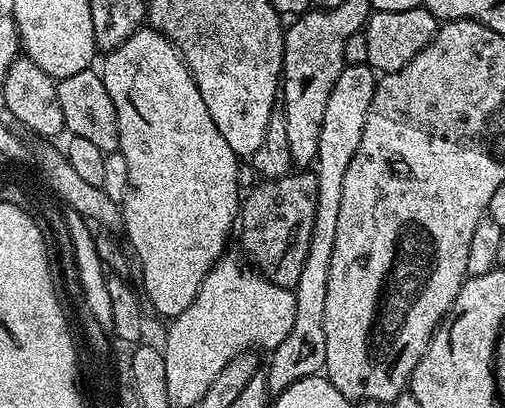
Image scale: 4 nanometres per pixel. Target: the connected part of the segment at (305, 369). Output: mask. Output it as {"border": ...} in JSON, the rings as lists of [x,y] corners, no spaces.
{"border":[[[365,64],[362,66],[345,65],[344,71],[334,80],[334,88],[330,91],[330,101],[326,104],[326,116],[322,116],[322,136],[318,140],[318,152],[314,163],[314,173],[318,180],[318,208],[314,216],[314,228],[310,236],[310,248],[306,252],[306,264],[302,264],[302,276],[298,276],[298,284],[294,287],[296,307],[294,308],[294,328],[276,350],[271,351],[269,362],[266,362],[266,377],[269,391],[279,392],[290,388],[299,378],[315,378],[324,369],[326,360],[326,283],[330,280],[330,255],[334,253],[334,232],[338,232],[338,208],[342,200],[342,183],[346,177],[346,168],[350,168],[350,160],[354,160],[354,152],[358,152],[358,140],[362,140],[362,128],[366,128],[366,112],[370,112],[370,100],[374,100],[374,88],[378,81],[377,71]]]}

